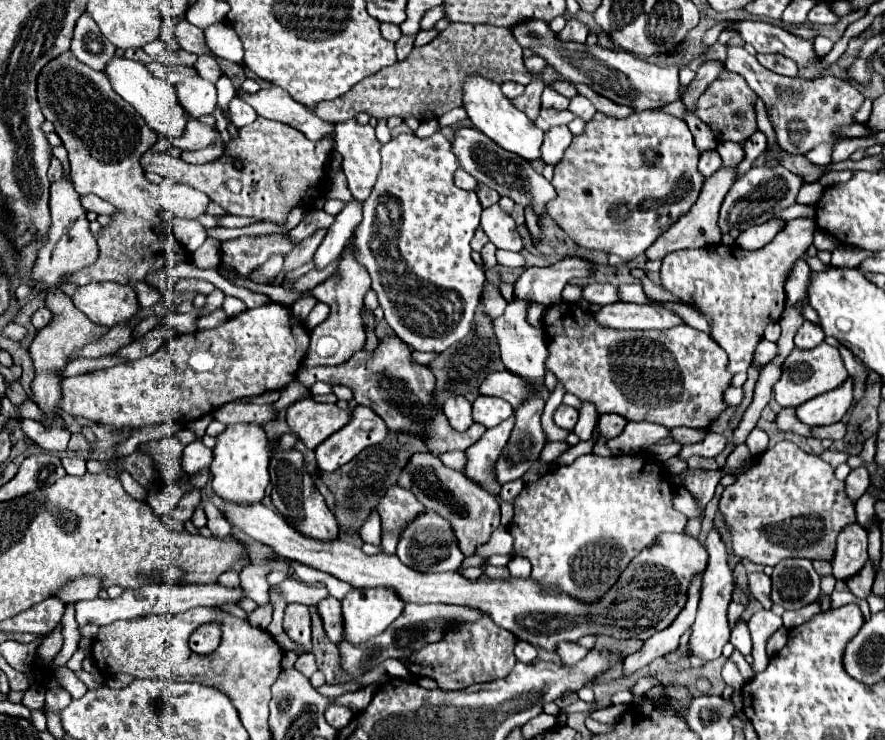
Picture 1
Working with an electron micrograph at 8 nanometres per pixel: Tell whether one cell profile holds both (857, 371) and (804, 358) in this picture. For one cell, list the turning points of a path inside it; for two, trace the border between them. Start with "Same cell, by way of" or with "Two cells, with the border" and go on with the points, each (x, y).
Two cells, with the border (839, 348), (839, 354), (841, 354), (844, 365), (848, 370), (849, 378)

